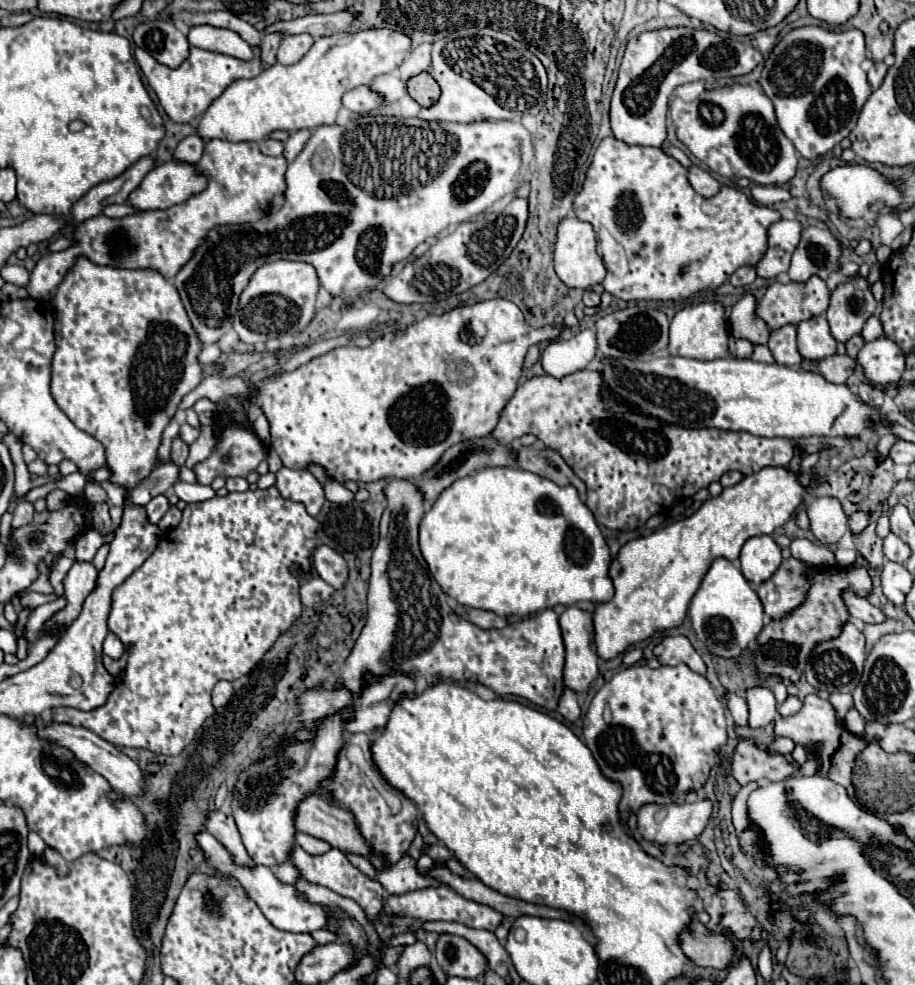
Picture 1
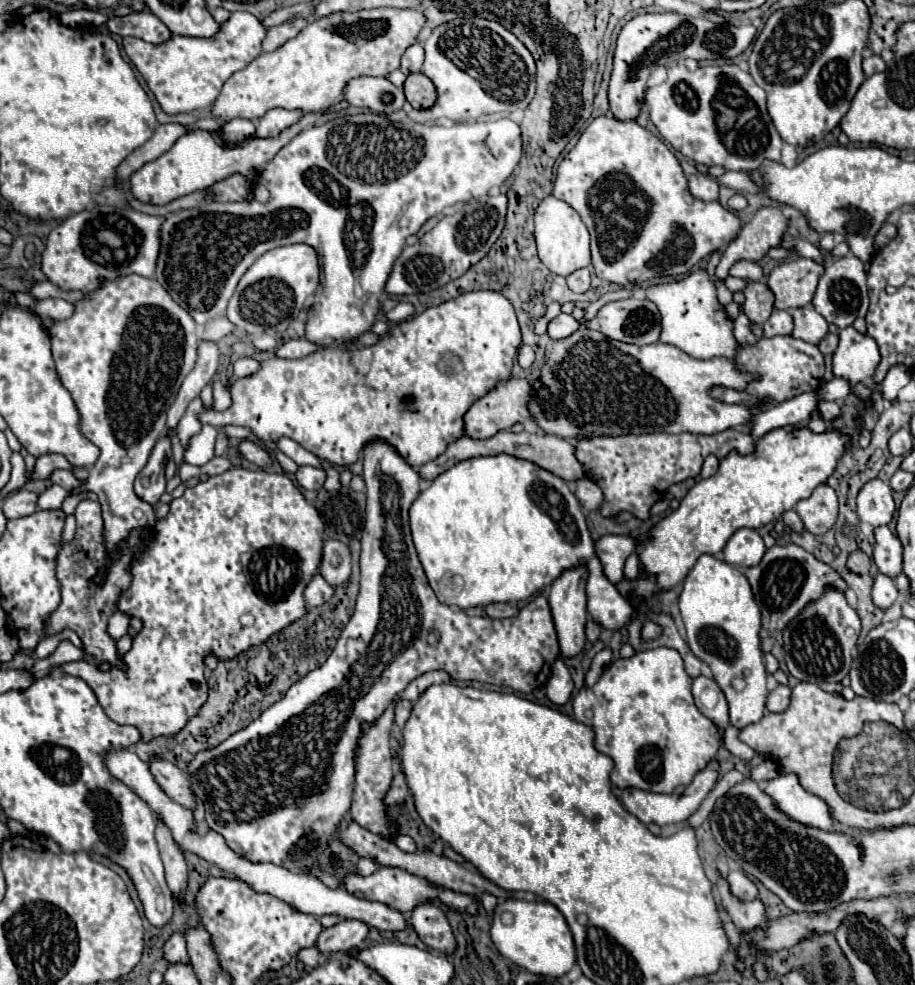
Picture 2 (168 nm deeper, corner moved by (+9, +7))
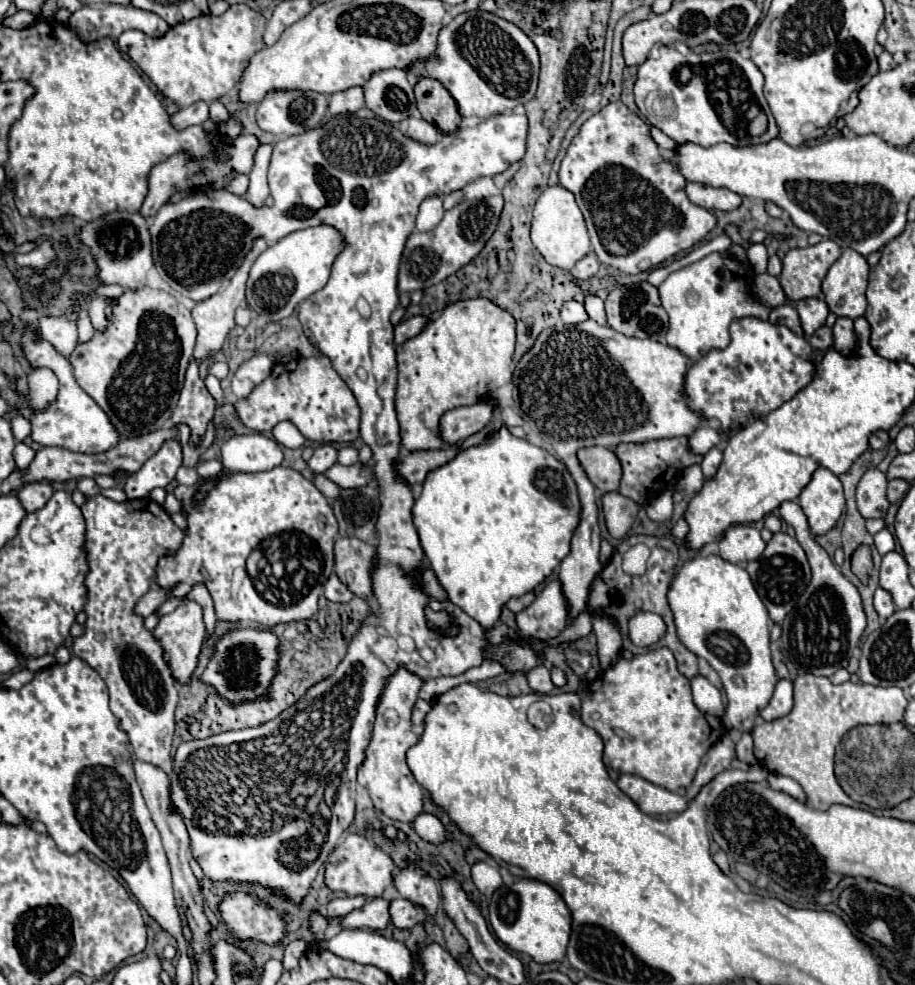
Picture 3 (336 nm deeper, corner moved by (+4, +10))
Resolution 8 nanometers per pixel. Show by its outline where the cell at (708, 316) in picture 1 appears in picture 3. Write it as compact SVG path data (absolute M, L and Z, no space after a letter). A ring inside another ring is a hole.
M713 252L699 262L693 262L677 272L671 272L665 282L659 286L661 304L669 314L669 332L667 346L677 348L687 358L701 358L705 350L725 348L727 328L733 318L755 316L761 320L769 318L769 310L765 304L755 300L751 292L751 284L755 278L755 270L733 258L731 254Z

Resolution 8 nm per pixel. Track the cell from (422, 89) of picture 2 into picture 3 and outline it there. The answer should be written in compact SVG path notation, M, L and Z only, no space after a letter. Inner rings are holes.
M421 78L415 86L415 98L421 116L429 124L437 126L439 134L453 134L459 130L461 114L457 102L441 82L433 78ZM425 92L431 96L425 96Z

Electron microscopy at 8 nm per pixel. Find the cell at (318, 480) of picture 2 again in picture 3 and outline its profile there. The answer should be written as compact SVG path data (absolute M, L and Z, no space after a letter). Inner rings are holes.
M323 444L323 446L315 448L315 452L309 460L309 468L313 472L325 472L335 462L337 462L337 450L331 444Z

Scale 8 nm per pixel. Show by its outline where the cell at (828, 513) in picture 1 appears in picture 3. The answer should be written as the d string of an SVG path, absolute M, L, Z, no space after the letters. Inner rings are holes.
M817 468L799 494L799 504L809 520L813 536L827 534L845 510L841 480L827 468Z

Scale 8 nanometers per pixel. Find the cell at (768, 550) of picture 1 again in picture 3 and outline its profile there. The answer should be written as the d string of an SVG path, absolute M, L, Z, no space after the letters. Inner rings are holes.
M737 524L731 526L719 540L719 556L727 562L739 564L757 560L765 550L765 542L755 526Z

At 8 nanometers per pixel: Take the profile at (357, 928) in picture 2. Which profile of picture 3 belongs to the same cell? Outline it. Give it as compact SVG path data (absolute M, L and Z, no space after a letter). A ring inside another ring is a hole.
M375 898L367 902L363 908L353 910L343 918L343 928L369 928L369 930L383 930L391 922L389 914L389 900Z

